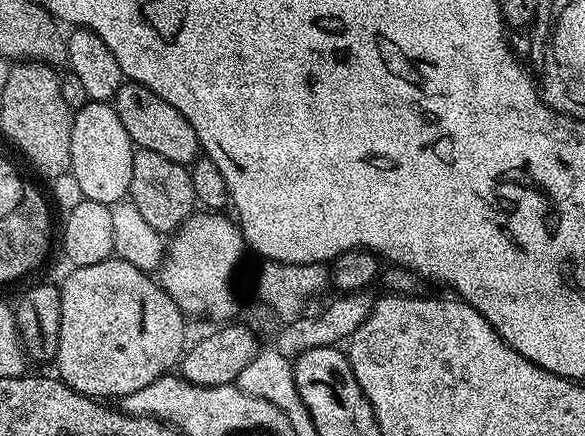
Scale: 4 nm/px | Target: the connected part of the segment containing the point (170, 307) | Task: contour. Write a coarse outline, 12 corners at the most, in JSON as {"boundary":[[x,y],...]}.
{"boundary":[[117,256],[60,282],[57,377],[119,400],[171,373],[187,315]]}

